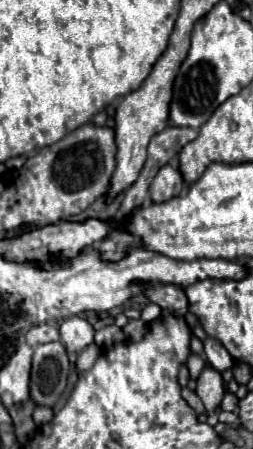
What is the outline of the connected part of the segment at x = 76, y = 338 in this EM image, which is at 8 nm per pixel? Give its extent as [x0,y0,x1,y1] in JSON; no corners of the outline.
[60,317,94,353]

